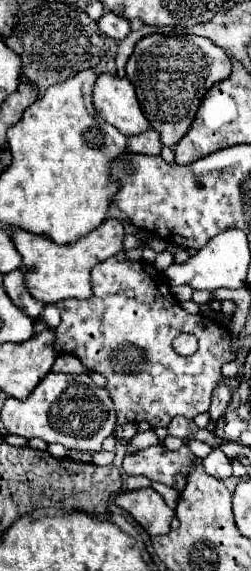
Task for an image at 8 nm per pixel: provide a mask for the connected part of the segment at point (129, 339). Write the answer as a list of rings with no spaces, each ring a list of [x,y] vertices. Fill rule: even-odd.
[[[123,251],[93,267],[91,285],[93,295],[89,299],[59,301],[61,323],[55,329],[53,349],[57,355],[75,355],[85,367],[107,377],[107,389],[115,405],[117,423],[125,425],[147,421],[155,429],[167,427],[167,423],[177,415],[193,419],[199,413],[209,411],[211,393],[221,379],[221,367],[229,361],[235,361],[235,353],[231,349],[231,333],[203,315],[189,315],[175,301],[169,283],[161,271],[145,261],[129,261]],[[179,333],[193,333],[197,337],[199,349],[195,355],[179,357],[173,351],[171,341]]]

